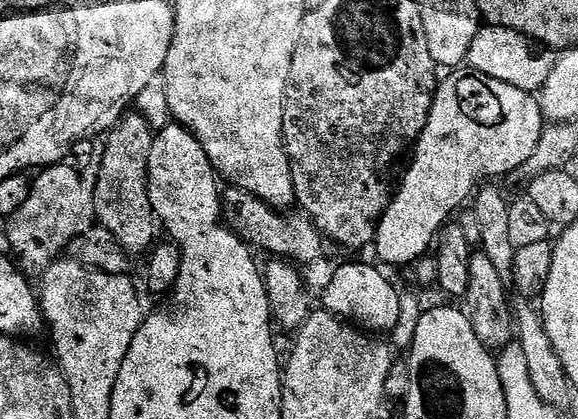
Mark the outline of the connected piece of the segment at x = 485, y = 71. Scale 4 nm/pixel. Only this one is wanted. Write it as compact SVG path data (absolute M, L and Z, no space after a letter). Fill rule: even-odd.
M482 25L472 39L465 62L471 72L477 73L494 85L504 85L515 91L534 93L544 86L556 60L553 54L550 56L545 53L550 54L518 31L512 31L507 27Z

